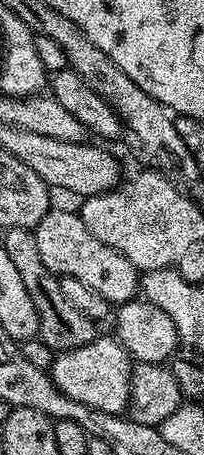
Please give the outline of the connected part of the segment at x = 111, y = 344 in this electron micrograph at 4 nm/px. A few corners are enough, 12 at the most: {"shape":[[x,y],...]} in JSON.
{"shape":[[114,335],[60,352],[49,375],[73,402],[122,413],[131,355]]}

